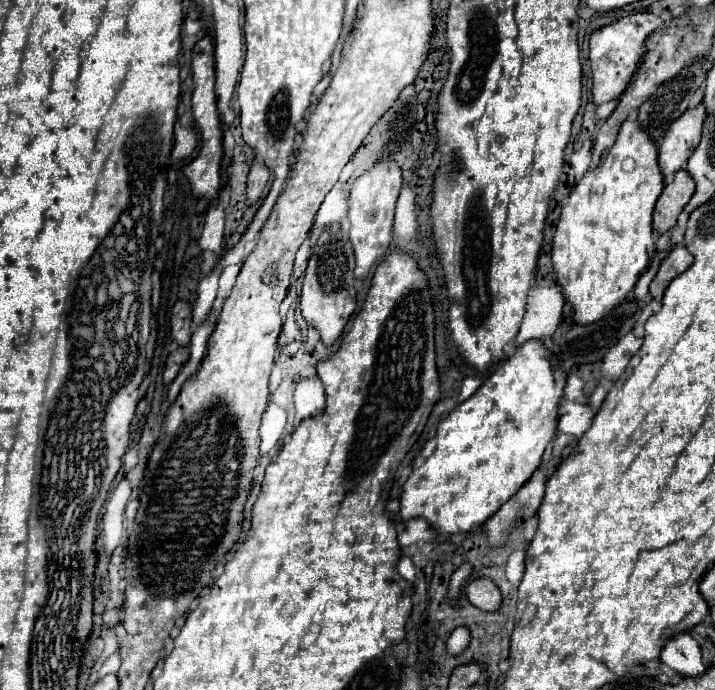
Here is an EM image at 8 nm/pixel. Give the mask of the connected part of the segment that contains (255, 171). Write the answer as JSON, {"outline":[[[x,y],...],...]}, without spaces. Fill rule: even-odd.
{"outline":[[[254,160],[250,166],[250,174],[248,174],[248,202],[250,204],[254,204],[260,198],[268,178],[270,178],[268,166],[262,164],[260,160]]]}

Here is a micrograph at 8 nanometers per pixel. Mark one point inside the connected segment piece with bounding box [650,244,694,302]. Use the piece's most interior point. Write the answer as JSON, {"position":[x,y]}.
{"position":[679,261]}

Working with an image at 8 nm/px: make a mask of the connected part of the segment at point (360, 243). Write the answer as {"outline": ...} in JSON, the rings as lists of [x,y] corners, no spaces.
{"outline":[[[376,162],[370,170],[366,170],[352,186],[350,192],[350,240],[354,244],[356,256],[356,278],[364,278],[370,272],[370,266],[382,258],[392,242],[392,220],[394,220],[394,206],[396,198],[402,188],[402,170],[396,162]]]}

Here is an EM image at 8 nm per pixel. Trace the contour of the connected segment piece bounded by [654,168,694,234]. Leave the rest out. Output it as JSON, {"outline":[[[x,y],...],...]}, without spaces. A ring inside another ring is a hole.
{"outline":[[[680,168],[672,176],[672,182],[664,186],[654,208],[654,228],[660,234],[666,234],[670,228],[676,226],[678,214],[684,210],[692,194],[694,194],[694,180],[686,168]]]}

